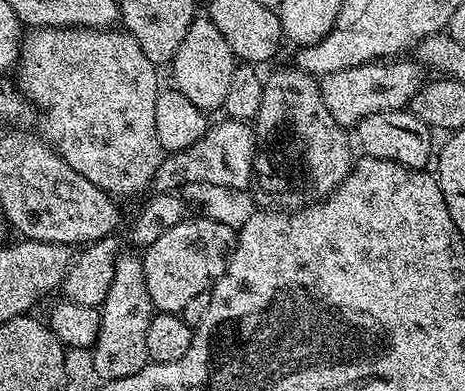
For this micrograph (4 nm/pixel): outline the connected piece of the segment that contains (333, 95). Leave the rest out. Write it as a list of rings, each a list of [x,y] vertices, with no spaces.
[[[409,57],[355,65],[339,69],[339,73],[324,76],[319,83],[321,96],[327,109],[331,109],[331,117],[335,117],[337,124],[349,129],[363,121],[363,117],[371,117],[371,113],[406,110],[419,93],[419,89],[425,86],[427,71],[412,58],[405,58]]]

